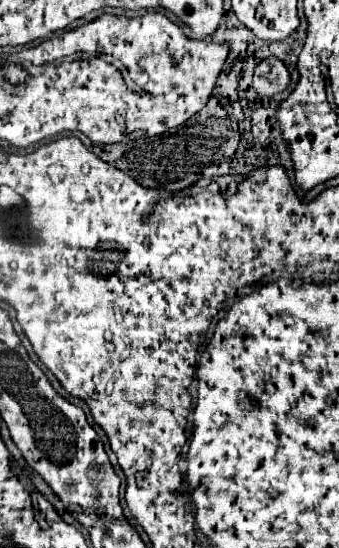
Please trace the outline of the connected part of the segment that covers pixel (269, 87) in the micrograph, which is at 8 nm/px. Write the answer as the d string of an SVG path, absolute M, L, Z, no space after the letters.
M266 57L256 65L252 87L258 91L258 95L274 97L282 93L288 85L290 85L290 73L278 57Z

